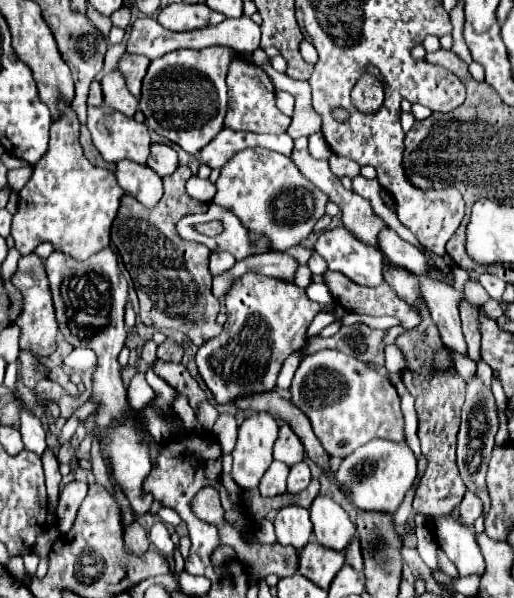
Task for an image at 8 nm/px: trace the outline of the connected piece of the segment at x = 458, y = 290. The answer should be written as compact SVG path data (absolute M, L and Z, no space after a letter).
M453 267L454 286L430 280L420 276L420 288L422 288L422 298L426 300L432 320L436 322L442 342L458 354L466 354L466 342L464 334L460 328L460 314L458 314L458 302L460 294L463 293L464 285L469 280L468 273L458 267Z

